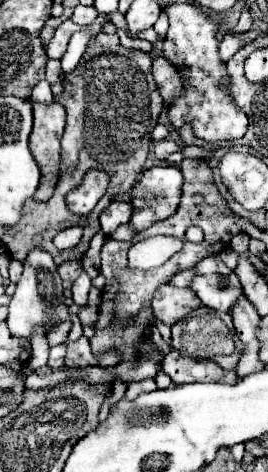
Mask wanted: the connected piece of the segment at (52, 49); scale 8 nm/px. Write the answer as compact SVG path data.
M66 20L60 28L56 28L52 40L50 42L44 42L44 50L46 50L48 58L62 58L62 54L66 52L66 44L70 40L70 32L76 32L80 28L72 20Z

